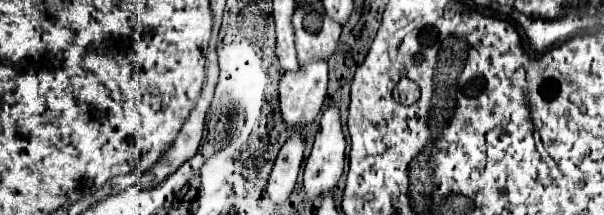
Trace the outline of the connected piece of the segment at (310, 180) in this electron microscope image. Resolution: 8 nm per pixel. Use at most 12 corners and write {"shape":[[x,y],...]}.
{"shape":[[330,99],[304,167],[304,191],[320,199],[344,169],[346,135]]}

